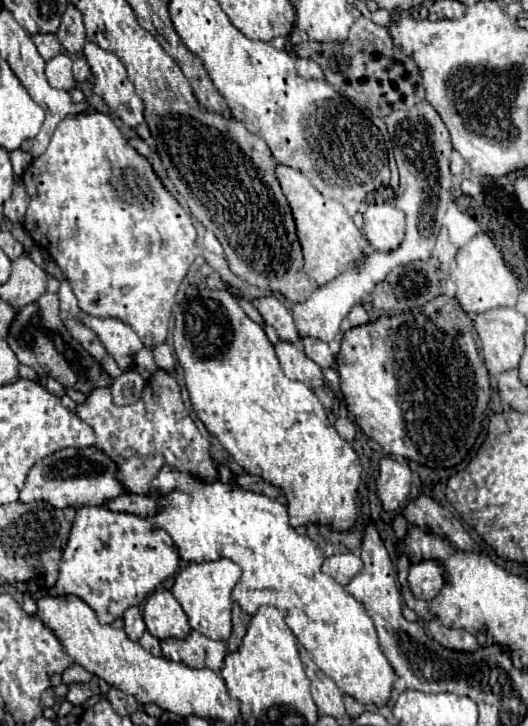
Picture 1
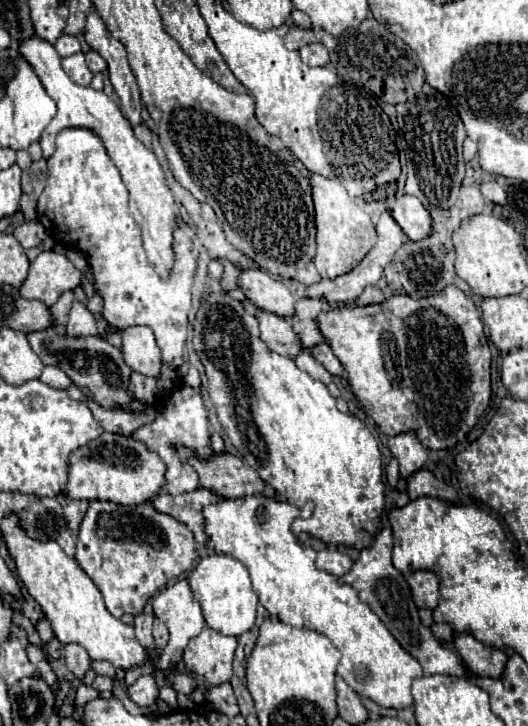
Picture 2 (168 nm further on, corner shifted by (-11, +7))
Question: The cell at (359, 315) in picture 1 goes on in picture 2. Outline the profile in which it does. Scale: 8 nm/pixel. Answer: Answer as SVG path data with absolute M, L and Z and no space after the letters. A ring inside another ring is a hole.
M368 286L368 288L364 288L364 292L356 300L356 304L358 306L370 306L370 304L382 304L384 300L386 300L384 294L376 286Z

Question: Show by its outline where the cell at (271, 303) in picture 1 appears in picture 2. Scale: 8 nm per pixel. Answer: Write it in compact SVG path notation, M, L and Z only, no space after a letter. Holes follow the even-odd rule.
M260 268L240 272L240 290L264 312L274 312L280 318L292 318L296 314L296 296Z

